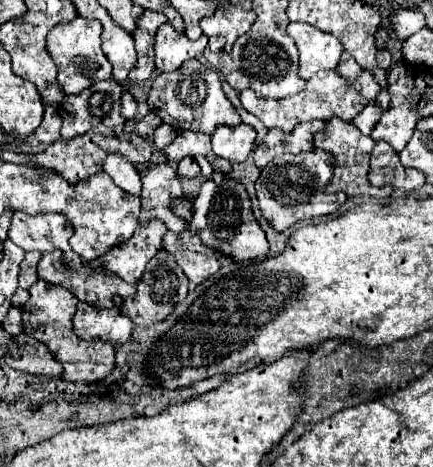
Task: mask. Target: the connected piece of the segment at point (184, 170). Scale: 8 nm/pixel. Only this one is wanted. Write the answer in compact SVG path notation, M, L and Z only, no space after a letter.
M185 157L185 159L179 161L177 175L179 175L179 177L187 177L187 179L195 179L195 177L199 175L199 165L197 165L193 159Z

